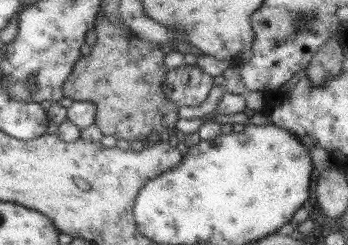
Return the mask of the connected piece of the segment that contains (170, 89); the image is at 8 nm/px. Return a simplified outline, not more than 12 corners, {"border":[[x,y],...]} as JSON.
{"border":[[198,65],[169,68],[163,92],[180,106],[200,106],[214,87]]}

